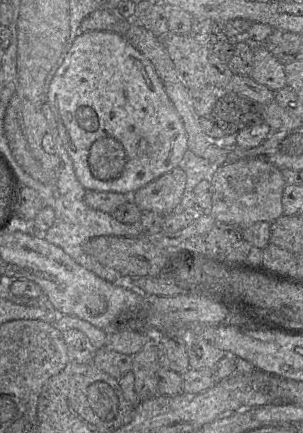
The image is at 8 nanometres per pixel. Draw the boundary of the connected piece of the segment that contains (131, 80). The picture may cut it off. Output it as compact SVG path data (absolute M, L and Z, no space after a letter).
M79 33L55 72L47 97L75 175L86 190L132 195L178 167L187 151L182 121L151 62L117 33Z

